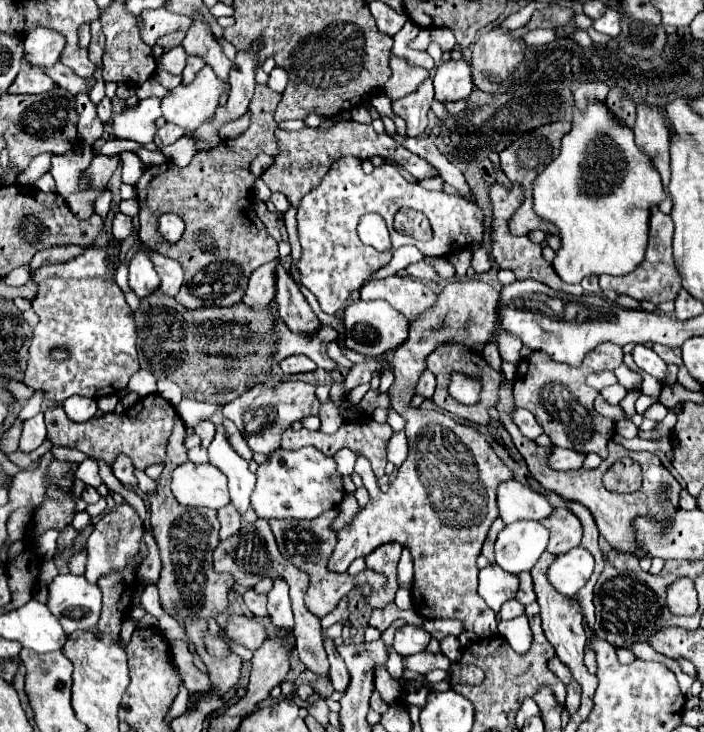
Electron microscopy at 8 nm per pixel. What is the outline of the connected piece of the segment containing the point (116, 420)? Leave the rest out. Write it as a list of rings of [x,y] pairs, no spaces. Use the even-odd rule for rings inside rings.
[[[149,394],[141,398],[137,404],[133,404],[123,414],[101,414],[93,416],[87,422],[73,422],[67,418],[61,406],[51,408],[45,412],[45,424],[47,424],[47,438],[53,446],[65,446],[65,448],[77,448],[85,452],[89,458],[101,458],[107,464],[113,464],[113,460],[119,454],[127,454],[135,468],[145,470],[151,464],[165,460],[165,444],[169,440],[169,432],[173,428],[173,416],[175,408],[159,394]]]

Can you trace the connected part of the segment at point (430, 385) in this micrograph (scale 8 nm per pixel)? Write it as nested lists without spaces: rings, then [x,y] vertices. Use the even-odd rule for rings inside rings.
[[[425,370],[425,372],[421,374],[421,378],[419,378],[419,384],[417,384],[417,390],[415,390],[415,392],[417,392],[419,396],[425,396],[427,400],[431,400],[433,390],[435,390],[435,376],[433,376],[433,372]]]

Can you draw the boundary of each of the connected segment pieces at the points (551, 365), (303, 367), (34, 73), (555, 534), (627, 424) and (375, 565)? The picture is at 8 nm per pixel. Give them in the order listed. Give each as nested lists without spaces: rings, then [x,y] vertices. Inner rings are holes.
[[[599,344],[591,350],[579,368],[555,362],[549,354],[535,350],[529,358],[523,358],[517,364],[517,378],[513,386],[515,406],[527,408],[533,412],[537,422],[543,426],[545,434],[551,438],[553,446],[571,448],[575,452],[597,452],[607,454],[607,442],[615,434],[615,422],[597,414],[593,400],[597,390],[587,386],[587,376],[601,370],[615,370],[623,362],[623,350],[617,344]]]
[[[289,356],[281,362],[281,370],[285,374],[297,374],[297,372],[313,372],[317,368],[317,364],[313,364],[313,360],[309,360],[307,356]]]
[[[23,68],[13,84],[9,86],[9,94],[41,94],[55,88],[53,80],[41,68]]]
[[[555,508],[553,516],[549,516],[549,520],[543,520],[543,524],[551,532],[549,540],[551,554],[563,554],[581,544],[583,526],[569,508]]]
[[[621,420],[617,422],[617,434],[625,436],[625,438],[635,438],[639,432],[639,428],[631,422],[631,420]]]
[[[383,544],[381,548],[377,548],[375,552],[371,552],[365,560],[367,560],[367,568],[373,568],[377,572],[383,572],[387,576],[387,586],[377,594],[377,606],[371,608],[381,608],[385,606],[389,600],[395,598],[395,592],[399,588],[397,582],[397,562],[401,556],[403,548],[401,544]]]

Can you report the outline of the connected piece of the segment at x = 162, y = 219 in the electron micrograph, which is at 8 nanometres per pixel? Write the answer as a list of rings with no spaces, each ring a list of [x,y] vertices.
[[[165,212],[157,220],[157,234],[161,236],[161,240],[165,240],[169,244],[175,244],[181,238],[183,230],[185,230],[183,218],[173,212]]]

